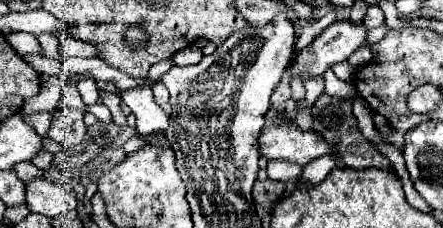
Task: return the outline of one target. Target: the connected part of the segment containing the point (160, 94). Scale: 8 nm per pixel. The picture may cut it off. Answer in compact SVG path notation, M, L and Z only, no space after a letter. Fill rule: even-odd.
M156 83L154 87L152 87L152 91L154 91L154 101L166 111L166 113L170 113L170 101L168 101L168 89L162 85L162 83Z

